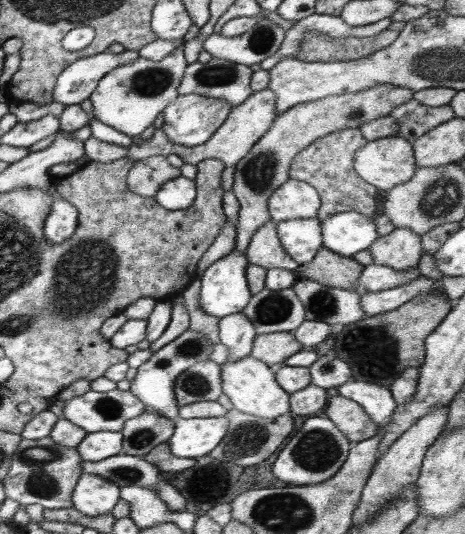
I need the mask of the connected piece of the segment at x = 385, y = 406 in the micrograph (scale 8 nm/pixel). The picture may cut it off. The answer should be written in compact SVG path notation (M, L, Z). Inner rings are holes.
M351 379L337 387L335 391L361 405L371 421L380 429L387 427L393 411L398 407L390 389L379 387L377 384Z

